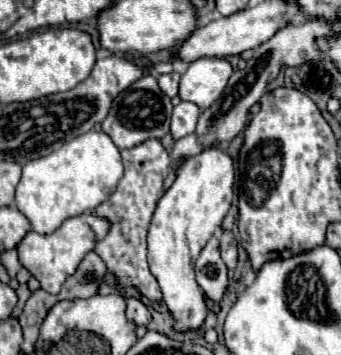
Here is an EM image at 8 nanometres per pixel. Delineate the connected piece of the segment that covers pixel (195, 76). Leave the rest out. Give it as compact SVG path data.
M197 58L181 76L179 96L205 110L223 94L231 74L233 66L225 58Z

